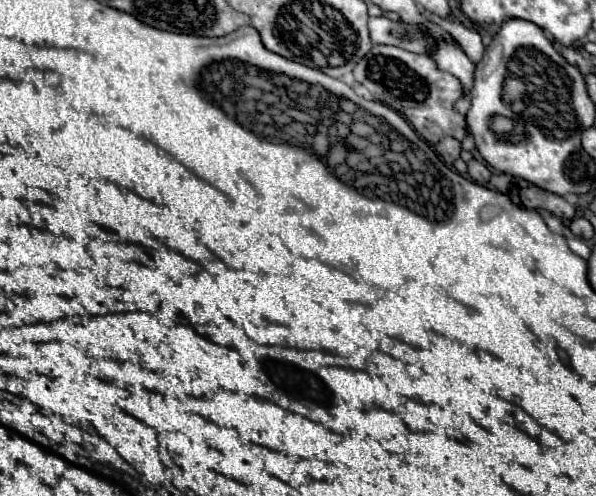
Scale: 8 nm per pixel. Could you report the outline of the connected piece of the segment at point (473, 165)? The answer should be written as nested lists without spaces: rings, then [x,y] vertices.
[[[478,160],[468,162],[468,174],[470,174],[478,184],[482,184],[482,186],[486,186],[488,180],[490,180],[490,176],[492,176],[490,168],[488,168],[484,162],[478,162]]]

